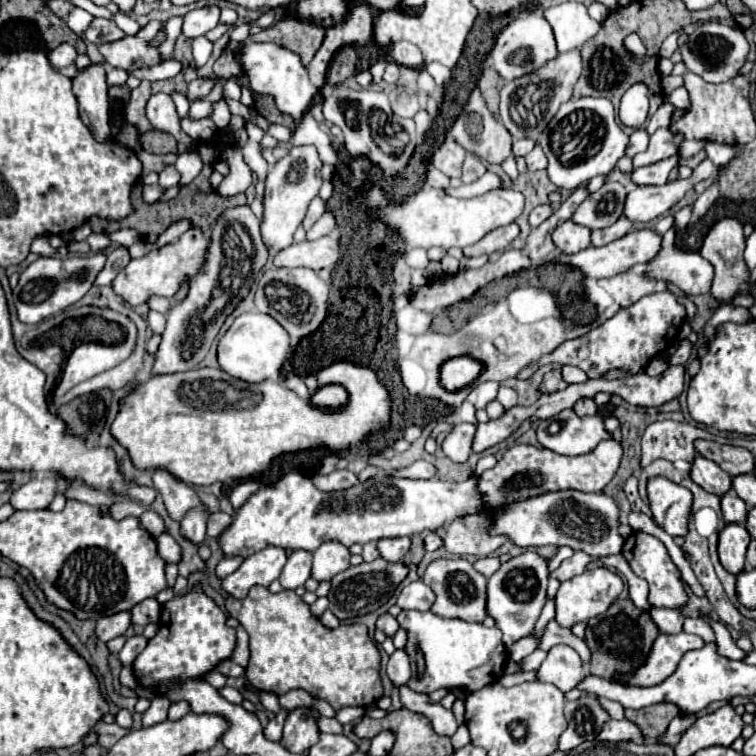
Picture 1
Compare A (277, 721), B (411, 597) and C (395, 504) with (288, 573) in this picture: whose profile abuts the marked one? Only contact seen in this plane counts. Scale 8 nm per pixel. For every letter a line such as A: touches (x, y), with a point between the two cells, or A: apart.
A: apart
B: apart
C: touches (301, 548)

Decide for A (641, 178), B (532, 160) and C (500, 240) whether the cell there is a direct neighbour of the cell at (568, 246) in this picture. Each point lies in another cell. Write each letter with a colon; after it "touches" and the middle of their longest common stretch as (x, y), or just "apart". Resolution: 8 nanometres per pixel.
A: apart
B: apart
C: apart

